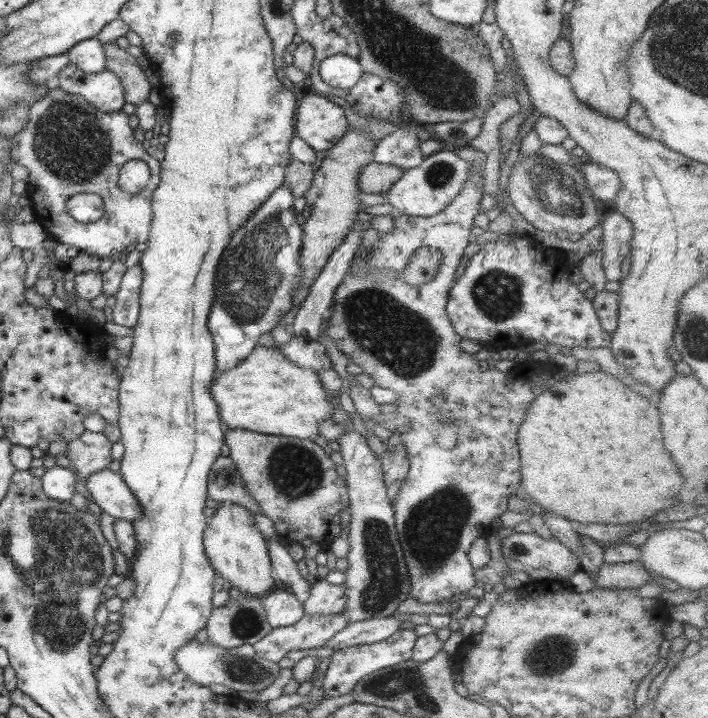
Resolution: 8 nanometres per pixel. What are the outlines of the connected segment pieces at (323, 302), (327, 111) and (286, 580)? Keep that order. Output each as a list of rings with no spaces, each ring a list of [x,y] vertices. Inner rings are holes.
[[[352,230],[346,235],[342,244],[334,249],[334,252],[330,255],[330,259],[328,259],[328,263],[324,265],[321,274],[317,277],[317,280],[311,284],[308,297],[306,297],[302,306],[300,306],[296,317],[294,318],[294,322],[292,322],[292,332],[294,332],[294,337],[306,338],[312,341],[317,340],[320,333],[320,326],[324,318],[323,315],[324,313],[328,313],[333,306],[336,290],[342,283],[342,280],[349,274],[353,258],[358,252],[358,245],[360,245],[360,241],[362,241],[362,235],[364,235],[364,230]]]
[[[315,92],[299,100],[295,134],[314,151],[331,150],[349,128],[344,109]]]
[[[266,537],[266,540],[277,583],[294,593],[298,597],[298,600],[304,604],[304,601],[310,598],[312,582],[306,580],[298,572],[296,561],[292,559],[288,550],[278,540],[272,539],[272,537]]]

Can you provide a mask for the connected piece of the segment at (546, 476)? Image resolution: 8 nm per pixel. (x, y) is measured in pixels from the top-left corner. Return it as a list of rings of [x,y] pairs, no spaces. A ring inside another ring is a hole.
[[[592,370],[584,374],[570,373],[570,377],[564,377],[564,379],[556,381],[548,390],[542,391],[540,396],[532,401],[525,420],[520,426],[518,446],[520,458],[522,458],[521,486],[525,488],[529,502],[531,504],[540,504],[546,511],[563,516],[569,521],[576,521],[582,524],[629,525],[632,522],[640,522],[654,516],[657,512],[666,511],[666,508],[674,506],[674,496],[678,494],[680,486],[684,484],[684,478],[680,474],[676,474],[678,470],[674,466],[672,456],[664,448],[657,404],[652,404],[652,401],[648,402],[645,396],[630,389],[620,379],[601,370]]]

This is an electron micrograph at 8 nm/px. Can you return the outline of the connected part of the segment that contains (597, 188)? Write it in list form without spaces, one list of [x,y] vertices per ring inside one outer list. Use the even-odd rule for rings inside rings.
[[[598,163],[582,164],[581,174],[584,176],[592,196],[597,202],[614,201],[621,187],[619,175]]]

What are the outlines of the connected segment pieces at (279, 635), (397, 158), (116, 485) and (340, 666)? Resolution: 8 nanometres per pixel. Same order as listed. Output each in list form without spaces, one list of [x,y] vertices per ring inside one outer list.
[[[345,612],[326,617],[305,615],[294,625],[274,628],[265,638],[256,642],[253,648],[262,659],[274,664],[306,651],[320,654],[328,640],[348,626]]]
[[[400,126],[397,130],[394,130],[375,144],[371,162],[394,166],[402,171],[417,168],[424,161],[425,156],[421,154],[421,141],[416,132],[416,126]]]
[[[109,468],[98,471],[88,477],[86,486],[96,504],[110,516],[132,523],[142,515],[140,502],[119,472]]]
[[[408,626],[399,629],[395,634],[392,634],[390,638],[384,639],[381,642],[362,644],[360,646],[352,646],[331,652],[332,660],[330,660],[329,668],[325,674],[326,678],[324,680],[323,691],[329,697],[349,694],[362,678],[366,678],[378,670],[410,661],[418,638],[413,627]]]

